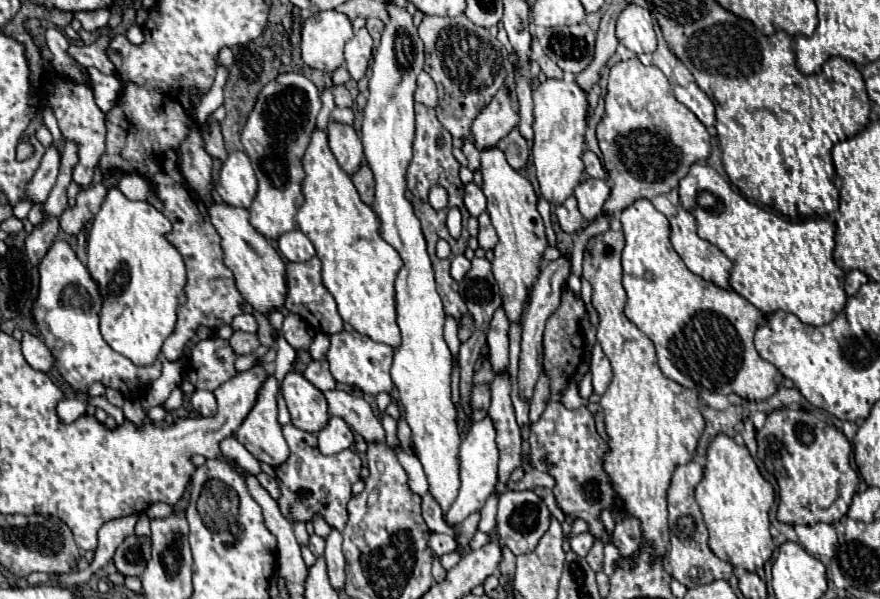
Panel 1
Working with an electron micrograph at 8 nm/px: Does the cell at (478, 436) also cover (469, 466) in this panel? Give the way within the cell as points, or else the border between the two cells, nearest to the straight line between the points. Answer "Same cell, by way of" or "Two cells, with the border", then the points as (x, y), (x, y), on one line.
Same cell, by way of (474, 451)

